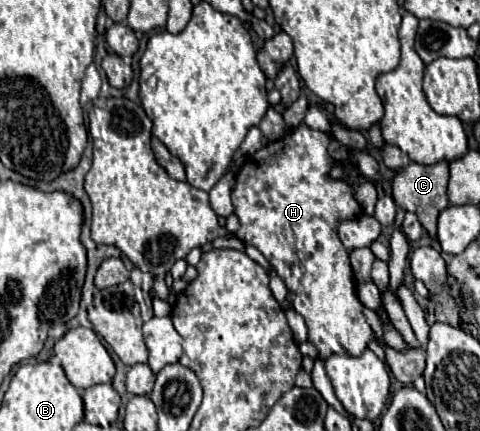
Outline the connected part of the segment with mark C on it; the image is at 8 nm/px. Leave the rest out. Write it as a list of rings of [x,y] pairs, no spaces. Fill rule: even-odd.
[[[410,163],[406,167],[406,171],[396,173],[394,177],[394,201],[398,207],[412,211],[418,215],[422,227],[428,231],[430,239],[436,241],[436,221],[438,215],[448,207],[448,197],[446,197],[446,189],[448,189],[448,179],[450,179],[450,171],[448,171],[448,163],[436,163],[436,165],[418,165],[418,163]]]

